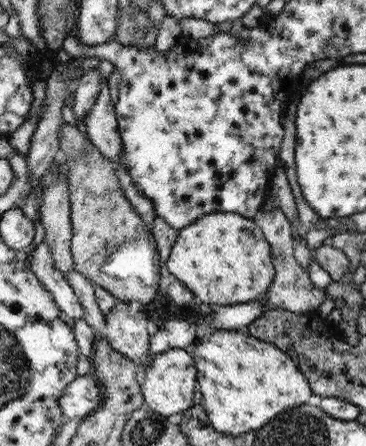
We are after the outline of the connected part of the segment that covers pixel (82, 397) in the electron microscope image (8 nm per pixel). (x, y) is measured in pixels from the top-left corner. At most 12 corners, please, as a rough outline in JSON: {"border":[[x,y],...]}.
{"border":[[93,374],[77,376],[59,406],[67,420],[97,410],[102,389]]}

